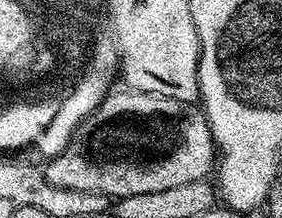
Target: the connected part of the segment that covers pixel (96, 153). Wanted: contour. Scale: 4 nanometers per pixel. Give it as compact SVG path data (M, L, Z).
M123 89L109 92L100 106L77 127L68 146L57 156L47 159L48 166L43 167L44 179L58 188L98 192L110 200L139 196L141 192L163 192L166 188L190 184L190 180L207 179L217 165L218 151L203 109L161 94Z

